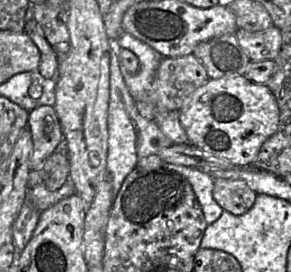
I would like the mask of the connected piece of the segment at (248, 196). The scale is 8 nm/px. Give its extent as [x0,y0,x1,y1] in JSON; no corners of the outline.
[213,179,257,215]

